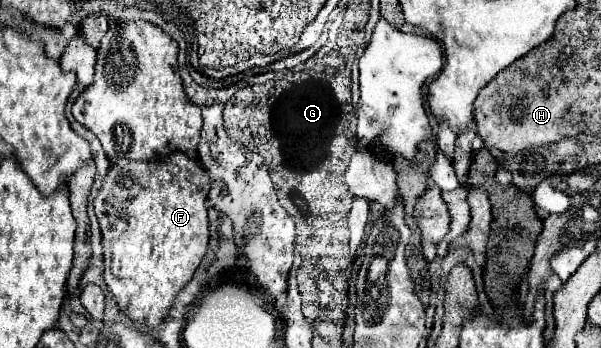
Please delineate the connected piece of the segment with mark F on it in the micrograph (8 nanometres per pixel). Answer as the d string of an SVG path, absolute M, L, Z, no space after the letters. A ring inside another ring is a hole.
M177 151L166 161L156 163L128 163L128 173L114 165L94 199L94 211L100 221L102 249L104 249L104 281L118 303L118 309L132 323L158 327L168 315L178 291L192 279L208 247L208 215L206 195L210 191L208 173L188 155Z

